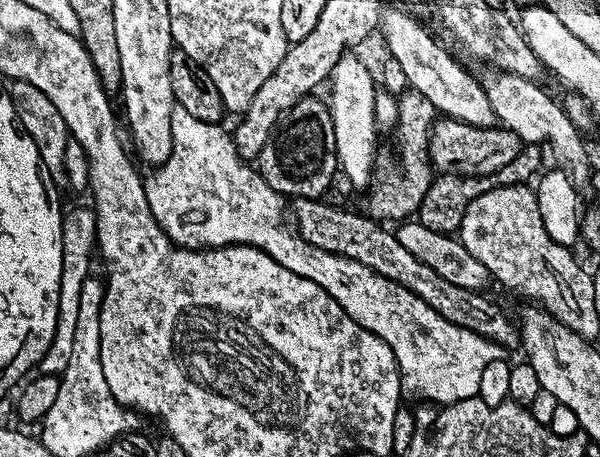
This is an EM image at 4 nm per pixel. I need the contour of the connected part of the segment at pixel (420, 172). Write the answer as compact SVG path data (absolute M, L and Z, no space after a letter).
M407 90L403 92L399 100L399 164L403 169L399 176L392 178L388 184L383 184L367 200L366 211L375 221L403 222L414 217L419 211L421 202L429 190L433 179L431 158L427 154L427 142L431 134L432 121L436 119L437 113L426 98L419 92Z

